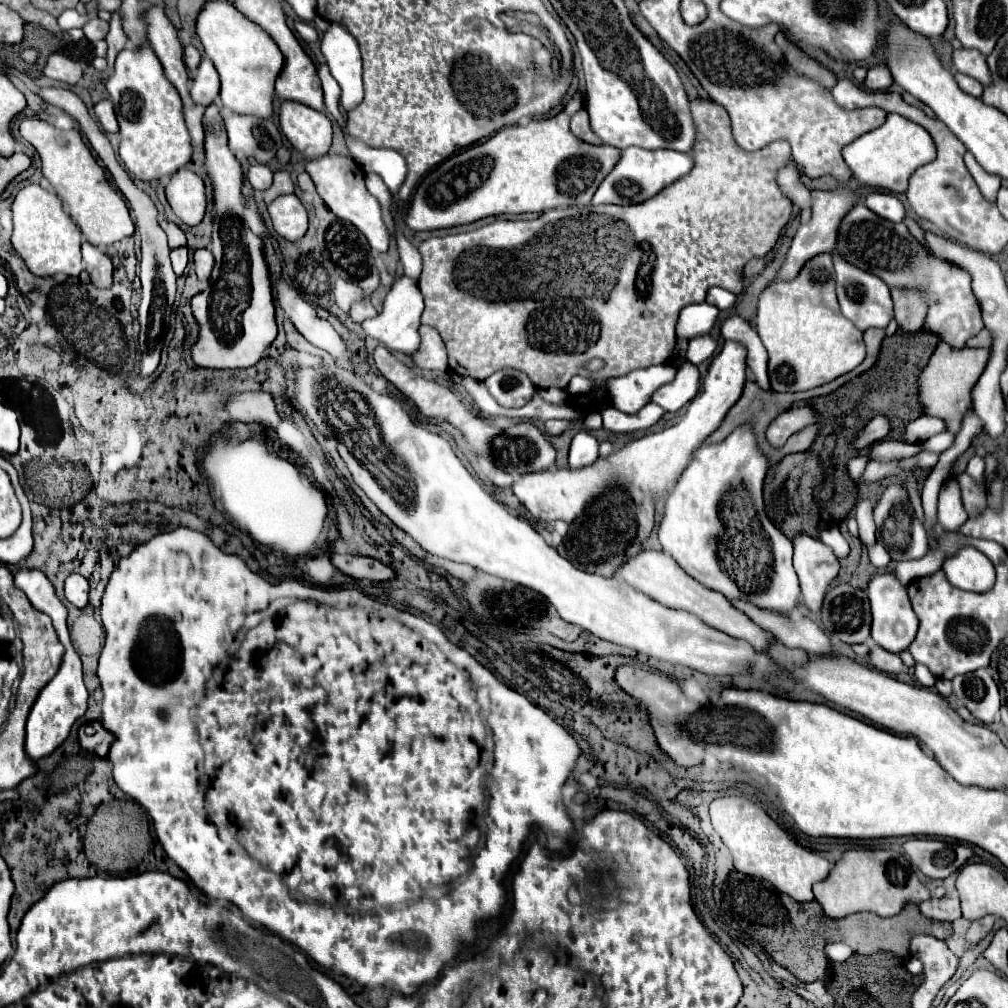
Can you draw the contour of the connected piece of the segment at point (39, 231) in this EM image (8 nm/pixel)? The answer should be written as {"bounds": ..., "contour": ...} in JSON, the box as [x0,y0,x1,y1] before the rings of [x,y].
{"bounds":[11,184,81,276],"contour":[[[29,184],[15,196],[15,202],[11,206],[13,210],[13,248],[19,252],[19,256],[25,260],[27,268],[35,276],[55,276],[59,272],[67,276],[79,276],[81,274],[81,232],[73,224],[73,220],[63,212],[61,200],[43,190],[37,184]]]}

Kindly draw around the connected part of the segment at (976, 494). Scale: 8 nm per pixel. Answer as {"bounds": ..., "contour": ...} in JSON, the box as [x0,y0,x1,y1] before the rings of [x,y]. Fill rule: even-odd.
{"bounds":[957,474,987,516],"contour":[[[959,474],[957,476],[959,486],[961,486],[961,494],[963,494],[963,506],[967,510],[969,516],[979,514],[985,504],[987,504],[987,484],[985,482],[977,482],[973,480],[969,474]]]}

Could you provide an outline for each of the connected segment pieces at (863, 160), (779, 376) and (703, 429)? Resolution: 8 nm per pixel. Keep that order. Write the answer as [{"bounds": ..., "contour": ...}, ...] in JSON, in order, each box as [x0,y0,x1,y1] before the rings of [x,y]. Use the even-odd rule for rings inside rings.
[{"bounds":[843,114,935,192],"contour":[[[889,114],[883,126],[847,144],[843,148],[843,160],[851,168],[853,178],[857,180],[859,186],[883,188],[889,192],[905,192],[907,180],[913,174],[913,170],[935,160],[935,144],[923,126],[899,114]]]},{"bounds":[757,254,865,392],"contour":[[[819,254],[811,258],[799,272],[797,280],[775,282],[761,292],[757,308],[757,334],[769,352],[769,380],[775,392],[801,392],[823,386],[851,372],[865,358],[865,344],[861,332],[839,312],[831,254]]]},{"bounds":[511,340,747,522],"contour":[[[725,340],[721,352],[713,358],[707,376],[703,378],[701,384],[703,388],[689,404],[681,422],[677,422],[675,426],[633,440],[631,444],[623,446],[619,452],[611,454],[609,458],[599,458],[589,468],[579,468],[579,470],[563,468],[563,470],[543,470],[543,472],[523,474],[513,484],[511,488],[513,494],[539,522],[575,520],[593,502],[593,498],[601,496],[611,486],[623,486],[635,502],[643,502],[643,498],[647,496],[651,498],[667,496],[675,486],[675,482],[679,480],[685,466],[689,464],[693,450],[697,450],[703,444],[703,440],[713,430],[717,430],[717,426],[725,418],[725,412],[729,412],[729,408],[739,400],[745,384],[745,368],[747,368],[745,356],[747,352],[745,346],[741,346],[741,342]]]}]

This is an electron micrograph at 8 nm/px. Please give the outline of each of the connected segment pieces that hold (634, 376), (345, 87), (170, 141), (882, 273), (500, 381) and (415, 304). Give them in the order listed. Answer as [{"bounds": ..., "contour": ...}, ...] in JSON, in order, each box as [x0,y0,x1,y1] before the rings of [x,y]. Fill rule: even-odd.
[{"bounds":[607,364,677,414],"contour":[[[661,364],[645,370],[633,370],[621,378],[609,378],[607,390],[611,394],[613,406],[621,412],[635,414],[649,402],[649,396],[661,384],[667,384],[675,378],[675,372],[677,370],[671,368],[671,364]]]},{"bounds":[321,24,363,112],"contour":[[[331,24],[321,40],[321,52],[327,60],[331,76],[341,88],[341,108],[351,112],[363,100],[361,54],[357,40],[339,24]]]},{"bounds":[105,46,191,180],"contour":[[[141,46],[137,50],[121,50],[117,54],[115,66],[111,74],[105,80],[105,88],[109,92],[109,98],[115,106],[117,122],[119,122],[119,134],[121,134],[121,146],[119,156],[127,168],[129,174],[133,174],[139,180],[159,180],[161,176],[171,176],[177,168],[183,168],[191,160],[191,136],[183,118],[183,104],[177,96],[177,90],[169,80],[165,80],[165,72],[161,68],[161,62],[157,60],[155,52],[149,46]]]},{"bounds":[835,204,981,348],"contour":[[[855,204],[841,220],[835,252],[849,260],[849,264],[879,276],[889,288],[921,288],[929,304],[923,330],[933,332],[941,342],[963,348],[969,338],[981,332],[981,308],[971,292],[969,272],[957,264],[929,256],[925,246],[917,244],[917,238],[903,222],[893,224],[879,218],[867,206]]]},{"bounds":[485,368,537,408],"contour":[[[503,368],[493,372],[493,376],[485,380],[485,386],[489,394],[505,408],[525,406],[527,402],[531,402],[537,390],[529,380],[529,376],[525,376],[525,372],[517,372],[513,368]]]},{"bounds":[361,276,423,354],"contour":[[[401,276],[396,279],[391,287],[391,290],[385,298],[385,304],[383,304],[383,310],[377,318],[371,318],[371,320],[365,320],[361,326],[363,330],[377,338],[383,346],[391,348],[391,350],[397,350],[401,354],[413,354],[419,346],[419,334],[417,334],[417,328],[419,328],[419,318],[421,318],[421,312],[423,312],[423,296],[417,288],[417,282],[411,280],[407,276]]]}]

